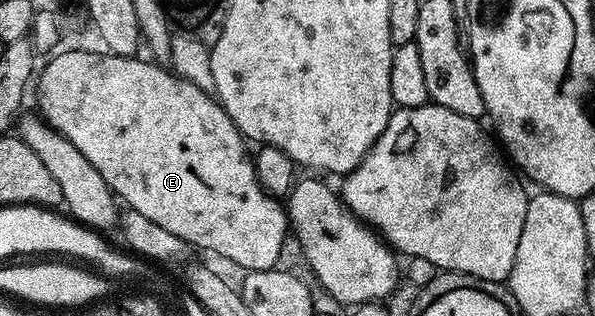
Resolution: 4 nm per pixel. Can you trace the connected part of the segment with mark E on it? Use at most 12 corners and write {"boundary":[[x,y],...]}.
{"boundary":[[51,55],[39,108],[129,211],[247,272],[286,209],[211,93]]}

